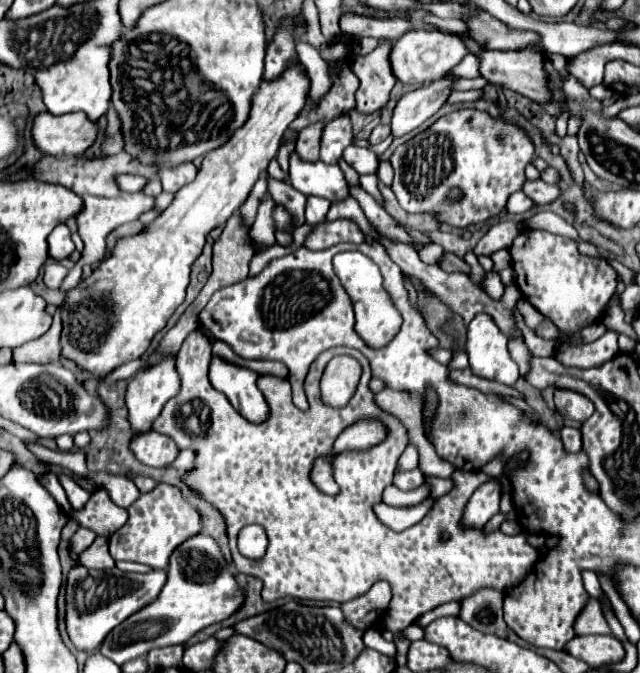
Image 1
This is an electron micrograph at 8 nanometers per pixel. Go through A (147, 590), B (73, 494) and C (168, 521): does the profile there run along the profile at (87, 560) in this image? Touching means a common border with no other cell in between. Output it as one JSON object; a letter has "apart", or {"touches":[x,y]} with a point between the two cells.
{"A":{"touches":[96,568]},"B":"apart","C":{"touches":[109,551]}}

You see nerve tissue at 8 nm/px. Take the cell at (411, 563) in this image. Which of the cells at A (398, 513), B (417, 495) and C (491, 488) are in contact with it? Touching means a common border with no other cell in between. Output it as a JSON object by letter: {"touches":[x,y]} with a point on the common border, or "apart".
{"A":{"touches":[392,528]},"B":{"touches":[383,492]},"C":{"touches":[467,503]}}

